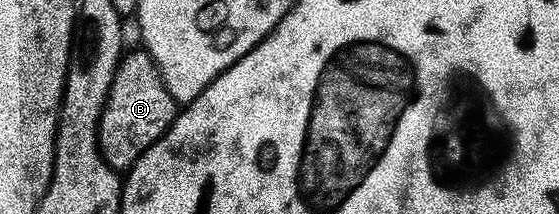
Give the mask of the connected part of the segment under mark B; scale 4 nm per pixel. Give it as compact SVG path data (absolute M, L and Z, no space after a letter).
M145 50L128 51L115 71L103 113L99 119L99 153L113 169L126 170L157 142L175 121L177 105L169 94L153 58Z

